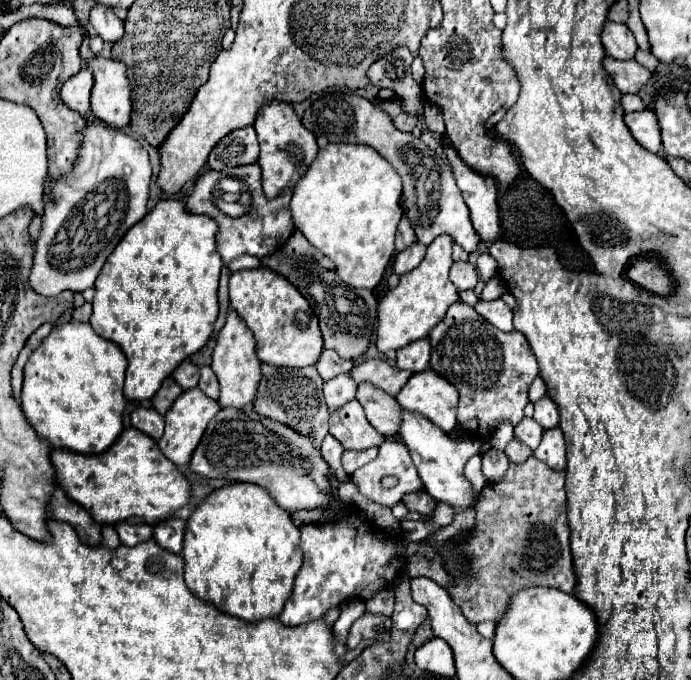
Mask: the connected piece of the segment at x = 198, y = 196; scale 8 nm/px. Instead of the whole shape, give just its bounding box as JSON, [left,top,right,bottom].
[184,164,294,264]

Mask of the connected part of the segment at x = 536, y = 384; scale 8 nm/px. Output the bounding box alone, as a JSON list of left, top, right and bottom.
[528,376,546,402]

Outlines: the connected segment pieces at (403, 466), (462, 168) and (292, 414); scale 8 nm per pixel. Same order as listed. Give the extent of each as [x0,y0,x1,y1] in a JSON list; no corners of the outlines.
[[352,438,422,506],[444,146,500,242],[254,364,328,446]]

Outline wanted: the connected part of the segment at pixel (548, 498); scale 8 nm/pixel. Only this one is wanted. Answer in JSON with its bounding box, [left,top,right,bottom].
[446,456,576,624]

